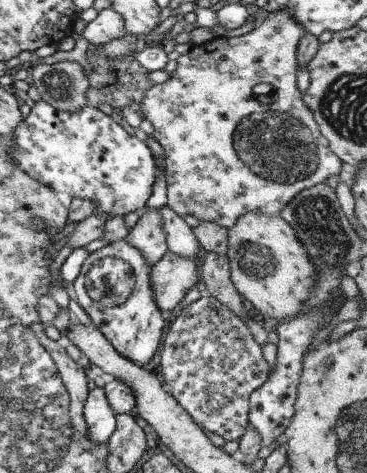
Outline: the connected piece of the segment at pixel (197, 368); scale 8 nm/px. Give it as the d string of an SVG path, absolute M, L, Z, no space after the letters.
M213 296L201 297L187 306L170 323L169 332L163 340L161 365L163 386L171 393L205 432L213 432L226 442L238 441L249 426L250 395L263 386L269 378L269 363L263 356L262 345L257 343L245 321L233 314L225 304Z

